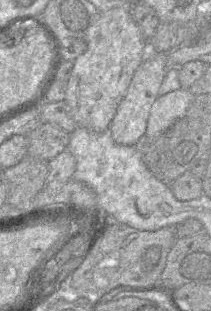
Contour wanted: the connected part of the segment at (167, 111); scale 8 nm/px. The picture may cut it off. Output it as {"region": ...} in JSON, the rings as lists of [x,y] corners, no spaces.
{"region":[[[184,88],[159,95],[152,104],[145,135],[155,136],[169,129],[185,115],[195,96]]]}

